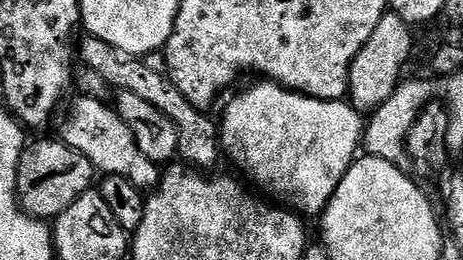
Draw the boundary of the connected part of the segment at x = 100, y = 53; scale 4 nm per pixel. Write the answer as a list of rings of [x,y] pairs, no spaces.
[[[85,34],[83,38],[84,40],[81,43],[79,40],[78,43],[79,62],[85,67],[94,69],[98,77],[102,77],[112,89],[117,92],[134,93],[134,97],[142,97],[142,101],[154,105],[154,109],[158,109],[162,117],[170,117],[178,133],[179,158],[189,168],[201,173],[215,172],[212,170],[215,169],[216,162],[222,159],[217,120],[211,119],[207,110],[190,105],[190,101],[182,97],[178,85],[174,85],[174,81],[168,78],[159,66],[151,67],[148,64],[151,62],[145,61],[141,56],[122,53],[122,49],[114,49],[114,45],[106,45],[106,41],[93,35]]]

